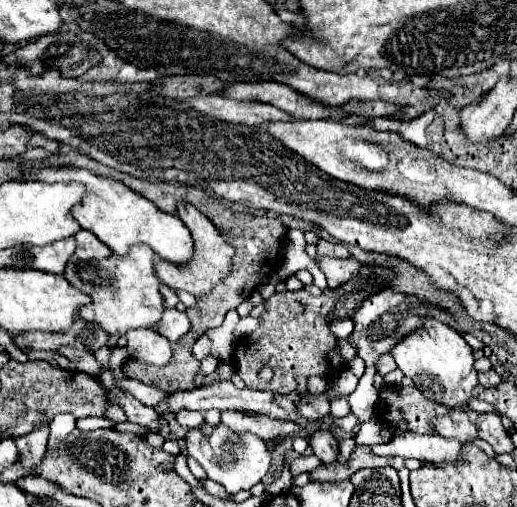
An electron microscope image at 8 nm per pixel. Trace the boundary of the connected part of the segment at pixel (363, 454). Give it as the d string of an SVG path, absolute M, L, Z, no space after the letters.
M357 445L357 447L353 449L353 453L351 453L349 459L347 459L347 463L351 465L351 459L355 457L355 461L353 461L353 473L363 468L378 469L391 465L391 459L393 459L393 457L375 455L375 459L373 459L371 453L373 453L373 451L371 451L371 447L367 447L367 445Z

